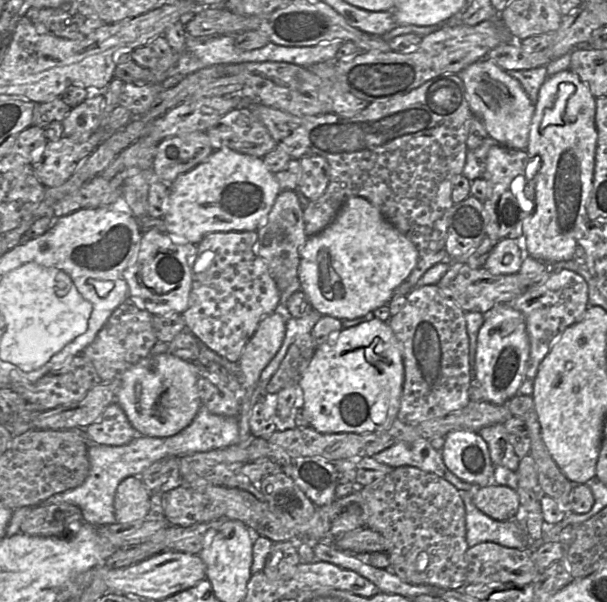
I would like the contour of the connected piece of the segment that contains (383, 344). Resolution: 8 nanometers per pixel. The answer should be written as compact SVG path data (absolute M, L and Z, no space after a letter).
M374 317L351 328L341 329L331 341L317 346L298 383L302 390L303 411L309 426L321 433L372 433L389 427L400 408L404 381L401 344L386 321Z

